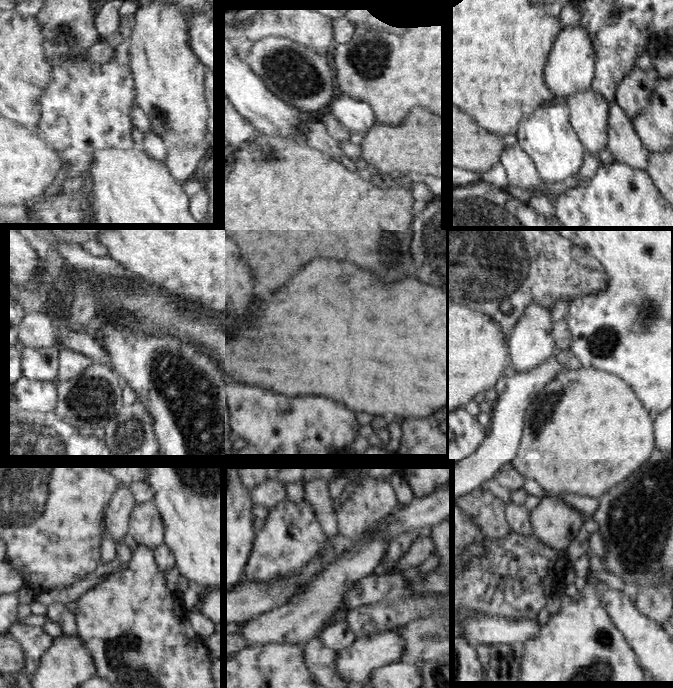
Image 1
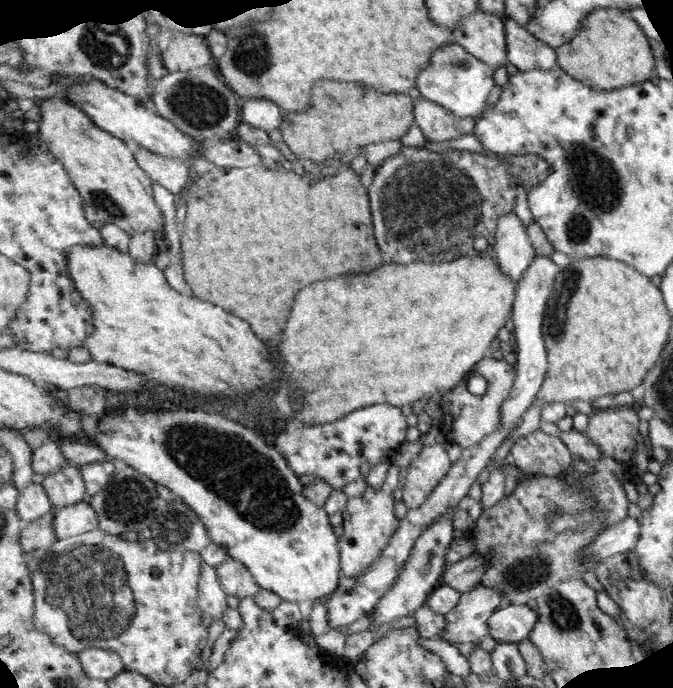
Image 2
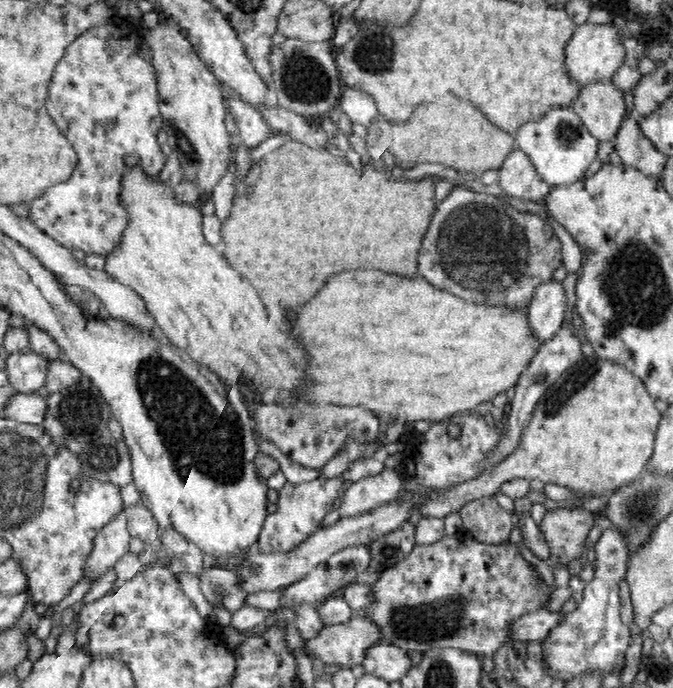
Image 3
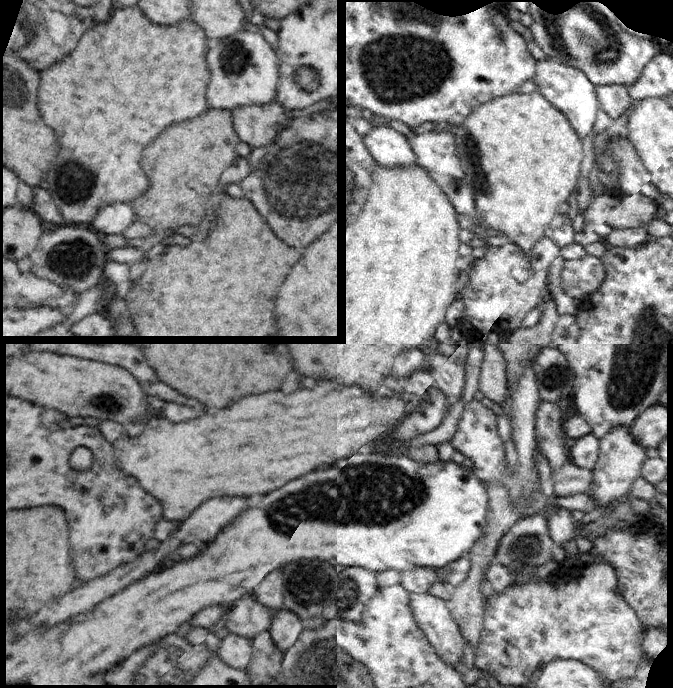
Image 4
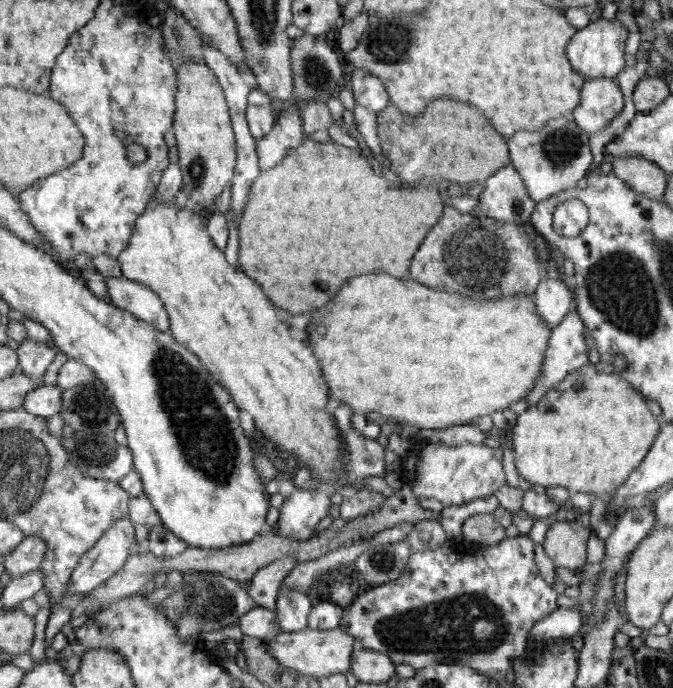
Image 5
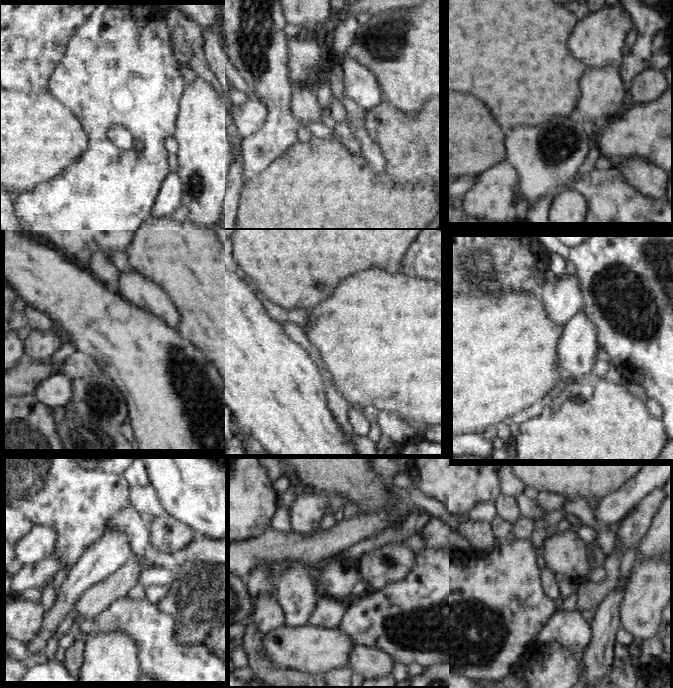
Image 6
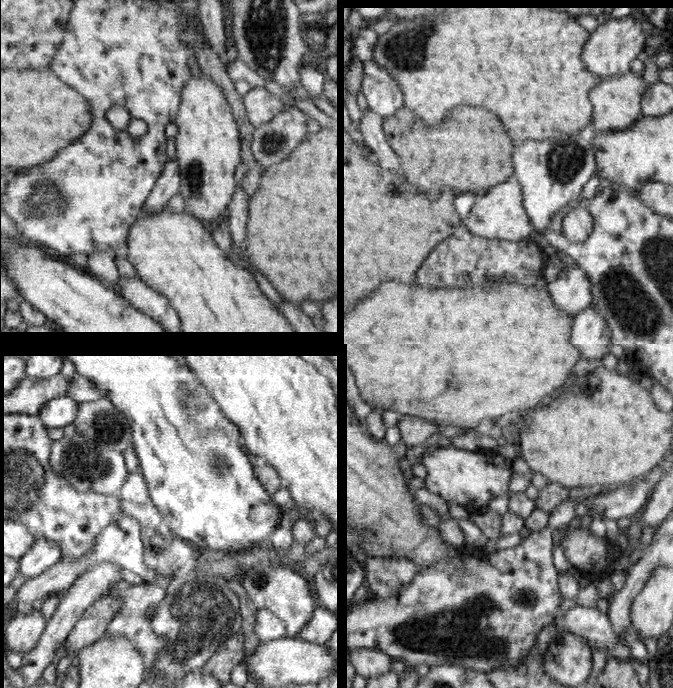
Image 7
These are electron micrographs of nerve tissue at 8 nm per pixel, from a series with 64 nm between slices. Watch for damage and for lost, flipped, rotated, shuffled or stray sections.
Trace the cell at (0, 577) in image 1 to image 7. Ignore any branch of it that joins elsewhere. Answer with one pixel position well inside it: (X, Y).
(46, 554)

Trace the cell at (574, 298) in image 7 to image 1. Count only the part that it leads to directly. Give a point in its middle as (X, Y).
(532, 345)

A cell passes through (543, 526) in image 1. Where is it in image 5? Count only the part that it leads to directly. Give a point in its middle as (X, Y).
(566, 542)

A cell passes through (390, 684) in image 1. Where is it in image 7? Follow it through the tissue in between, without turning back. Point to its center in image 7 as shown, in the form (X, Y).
(368, 663)

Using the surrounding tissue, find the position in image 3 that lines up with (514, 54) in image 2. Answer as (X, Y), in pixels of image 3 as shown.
(621, 142)

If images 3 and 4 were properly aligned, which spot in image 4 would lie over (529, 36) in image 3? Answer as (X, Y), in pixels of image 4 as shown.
(128, 53)

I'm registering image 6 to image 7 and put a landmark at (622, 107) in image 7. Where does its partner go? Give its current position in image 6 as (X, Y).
(613, 93)

